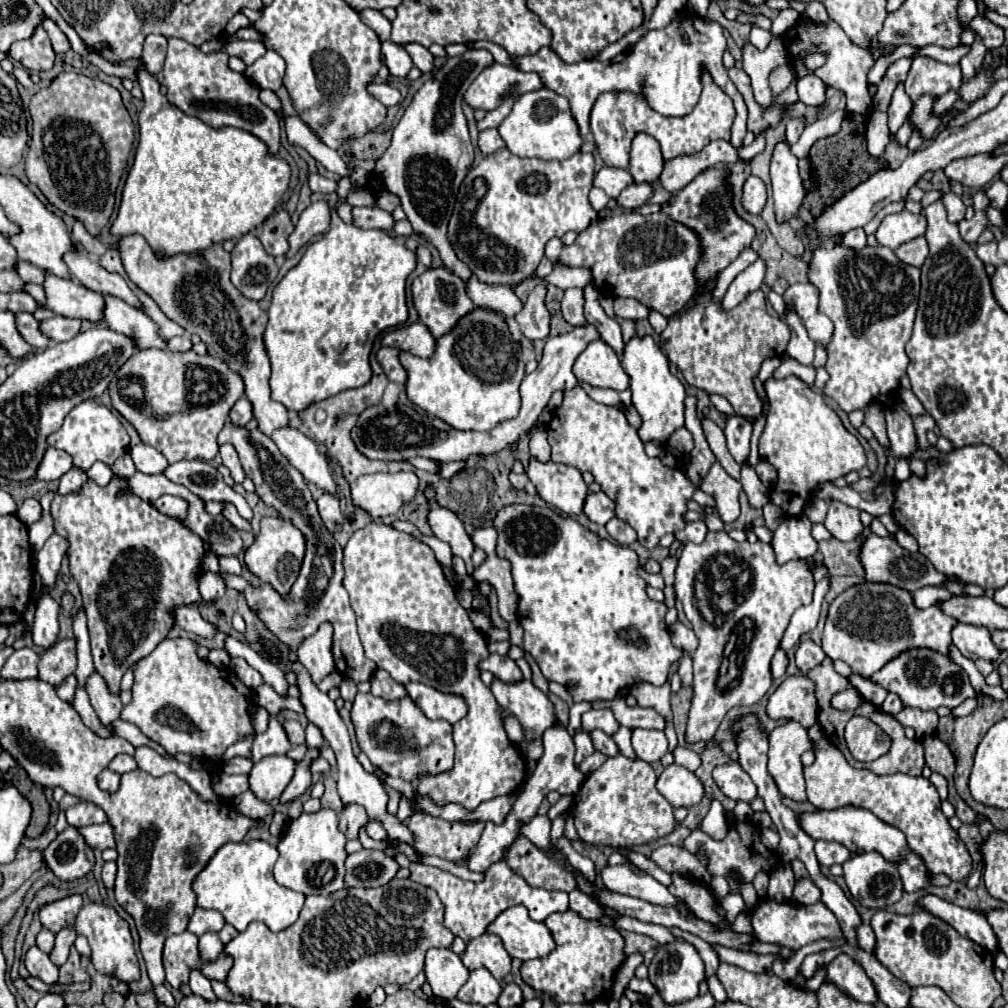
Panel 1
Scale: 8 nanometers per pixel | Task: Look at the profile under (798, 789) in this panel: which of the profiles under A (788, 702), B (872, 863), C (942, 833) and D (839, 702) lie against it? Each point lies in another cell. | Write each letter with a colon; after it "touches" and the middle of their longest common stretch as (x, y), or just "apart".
A: touches (799, 722)
B: apart
C: touches (805, 784)
D: apart

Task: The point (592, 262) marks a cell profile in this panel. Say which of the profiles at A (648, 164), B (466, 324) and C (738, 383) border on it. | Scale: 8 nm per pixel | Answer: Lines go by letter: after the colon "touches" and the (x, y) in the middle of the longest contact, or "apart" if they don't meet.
A: apart
B: apart
C: touches (676, 314)

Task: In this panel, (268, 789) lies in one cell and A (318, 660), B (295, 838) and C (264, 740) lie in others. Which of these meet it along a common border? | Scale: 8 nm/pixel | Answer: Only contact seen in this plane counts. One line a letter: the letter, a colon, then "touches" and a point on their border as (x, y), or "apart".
A: apart
B: apart
C: touches (270, 755)

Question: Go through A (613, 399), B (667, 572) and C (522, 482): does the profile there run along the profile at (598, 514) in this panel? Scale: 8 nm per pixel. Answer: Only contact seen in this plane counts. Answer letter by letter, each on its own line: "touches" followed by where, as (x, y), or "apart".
A: apart
B: apart
C: apart

